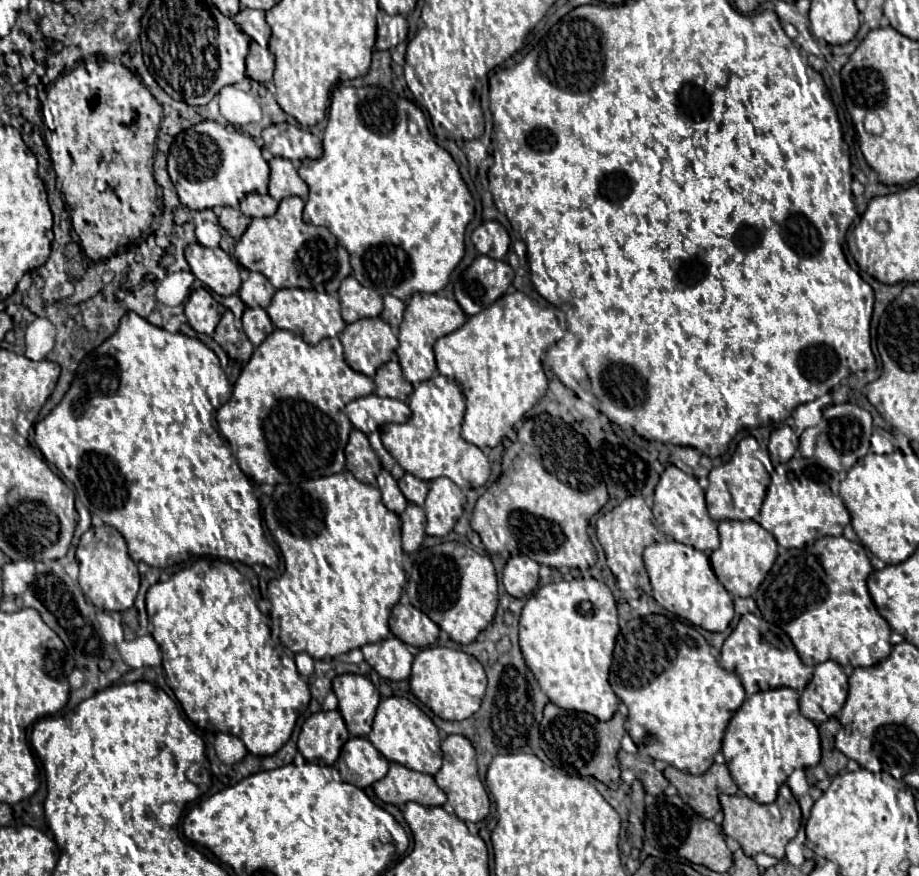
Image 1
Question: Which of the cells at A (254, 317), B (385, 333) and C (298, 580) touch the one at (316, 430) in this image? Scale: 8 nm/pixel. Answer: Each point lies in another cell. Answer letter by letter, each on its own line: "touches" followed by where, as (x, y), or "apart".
A: touches (265, 338)
B: touches (348, 364)
C: touches (310, 479)

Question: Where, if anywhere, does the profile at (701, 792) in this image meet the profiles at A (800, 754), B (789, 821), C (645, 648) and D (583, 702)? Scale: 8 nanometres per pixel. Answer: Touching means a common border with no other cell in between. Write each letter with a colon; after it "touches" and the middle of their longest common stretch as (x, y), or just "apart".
A: touches (732, 777)
B: touches (724, 794)
C: touches (686, 771)
D: apart

